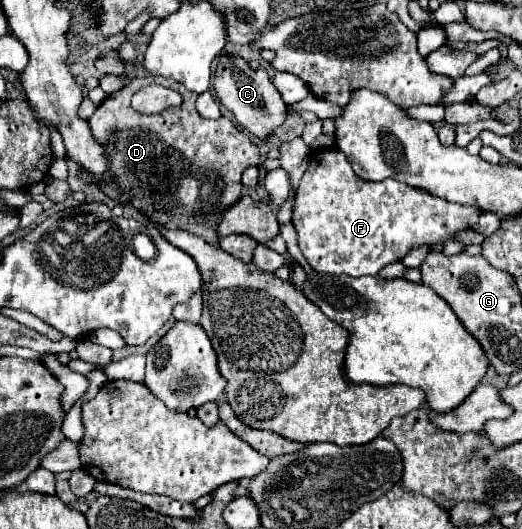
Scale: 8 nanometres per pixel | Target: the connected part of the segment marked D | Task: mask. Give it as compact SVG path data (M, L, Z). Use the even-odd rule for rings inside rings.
M150 75L134 77L128 81L126 87L108 95L102 101L102 105L96 109L96 113L88 119L88 123L92 125L94 137L100 143L108 145L110 173L122 185L122 189L128 189L128 193L132 193L132 205L136 205L136 209L142 215L152 215L154 223L180 225L182 229L188 229L190 233L196 233L198 237L204 237L212 245L218 245L216 225L218 225L220 213L224 213L224 209L240 197L242 173L244 169L252 165L260 165L260 151L250 141L248 133L240 131L232 123L232 119L220 117L212 121L212 119L200 117L200 113L196 111L196 97L198 97L196 93L188 91L184 85L168 77L150 77ZM152 83L180 91L180 95L184 97L184 103L180 107L168 107L158 115L144 115L144 113L134 111L130 105L132 95L144 85L152 85Z

